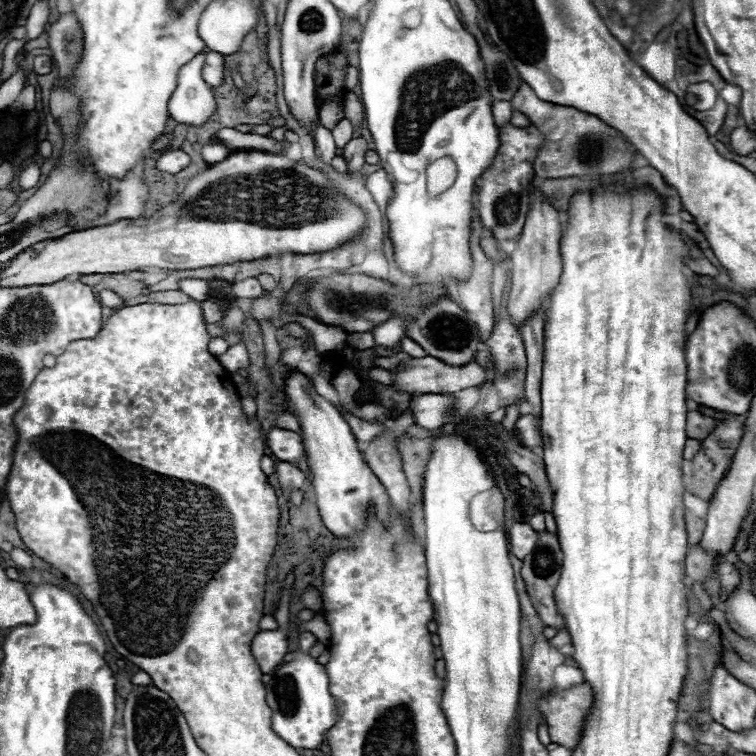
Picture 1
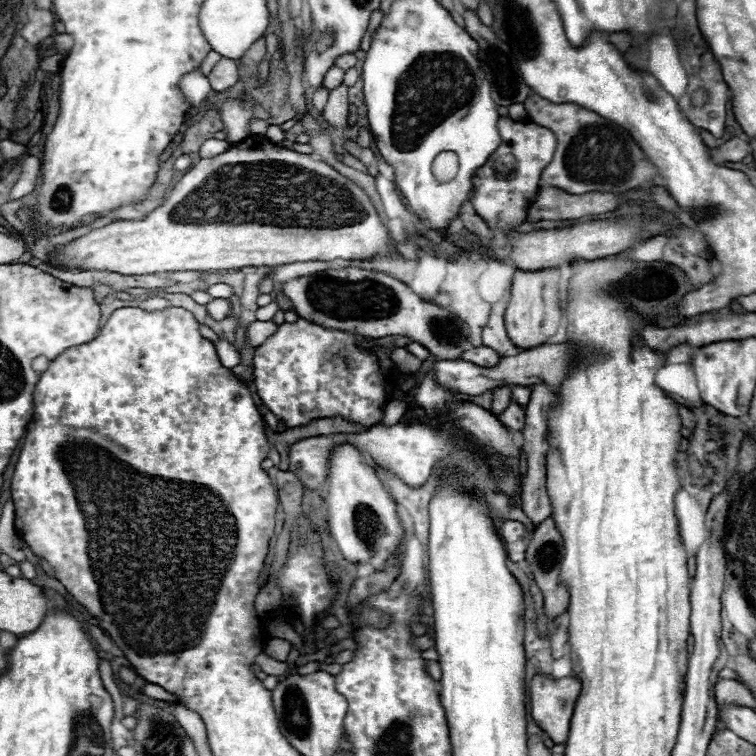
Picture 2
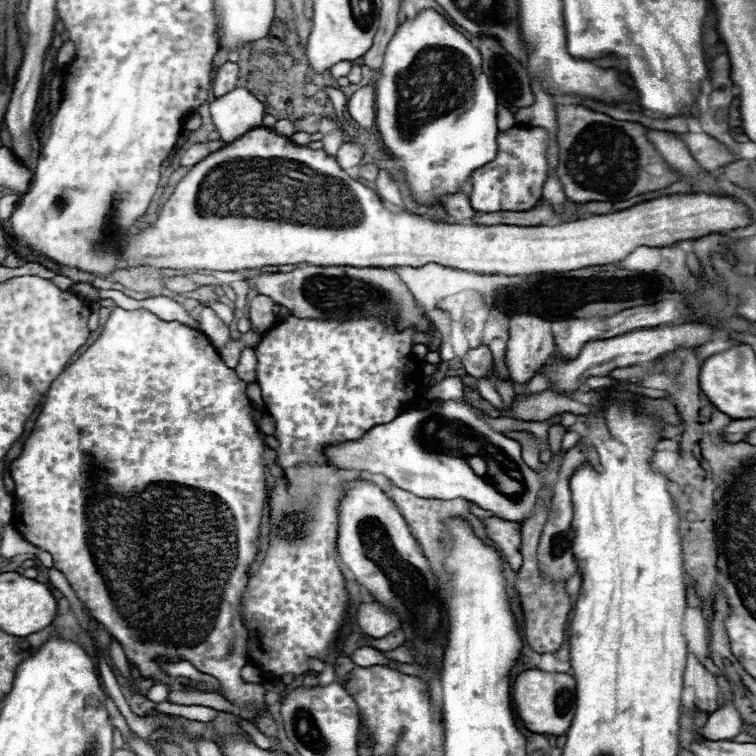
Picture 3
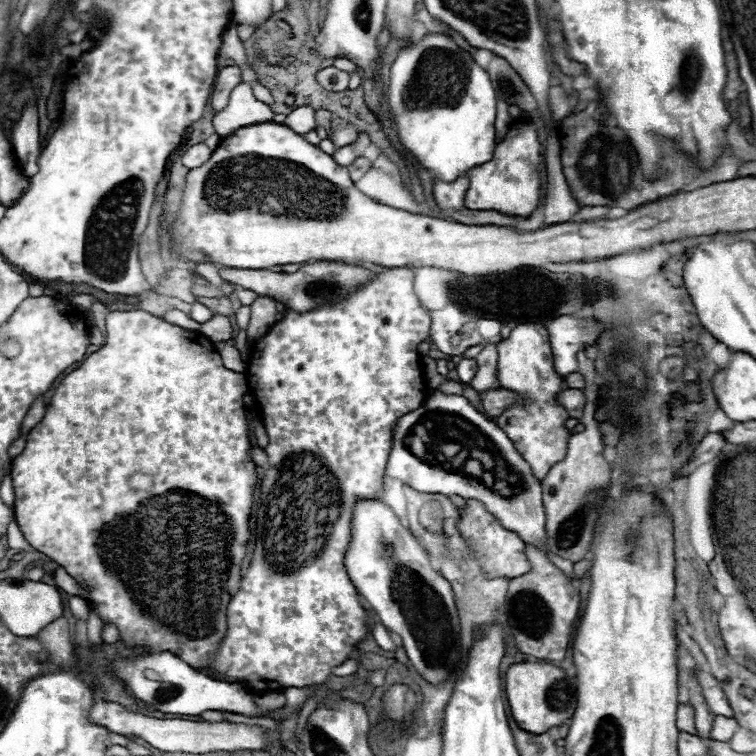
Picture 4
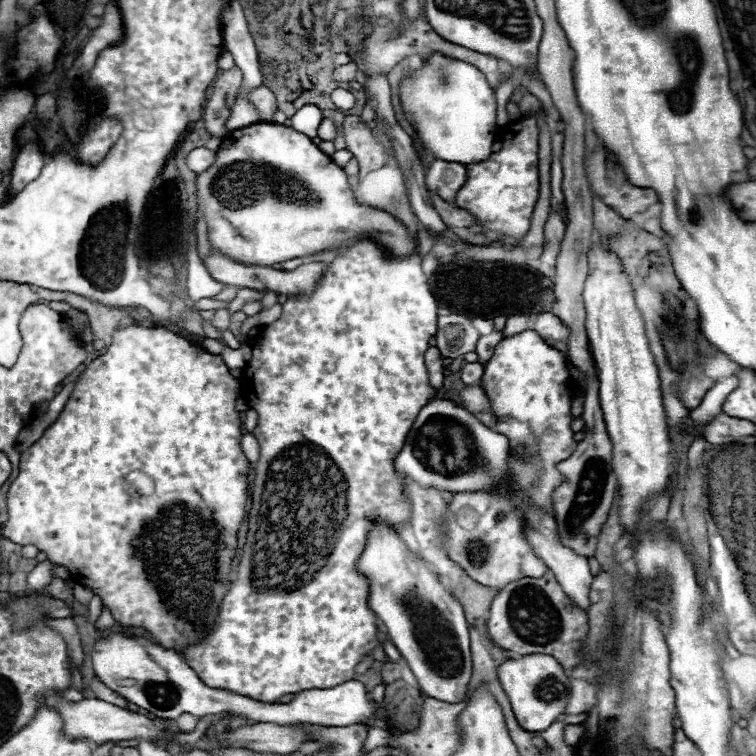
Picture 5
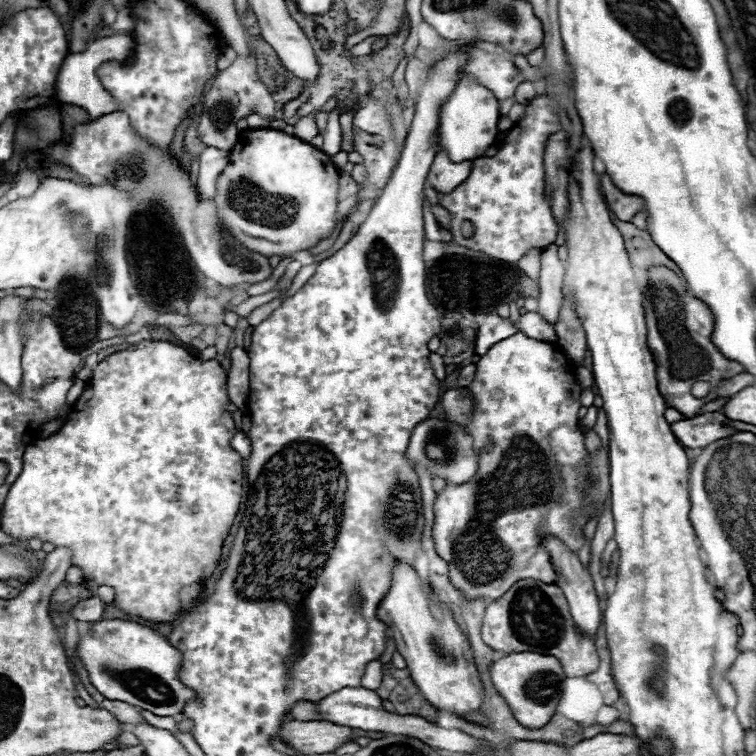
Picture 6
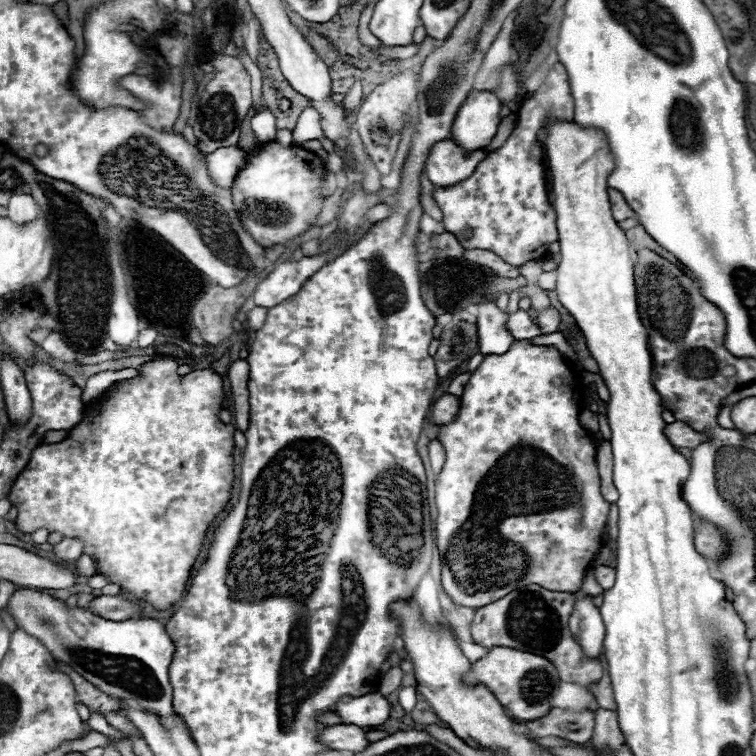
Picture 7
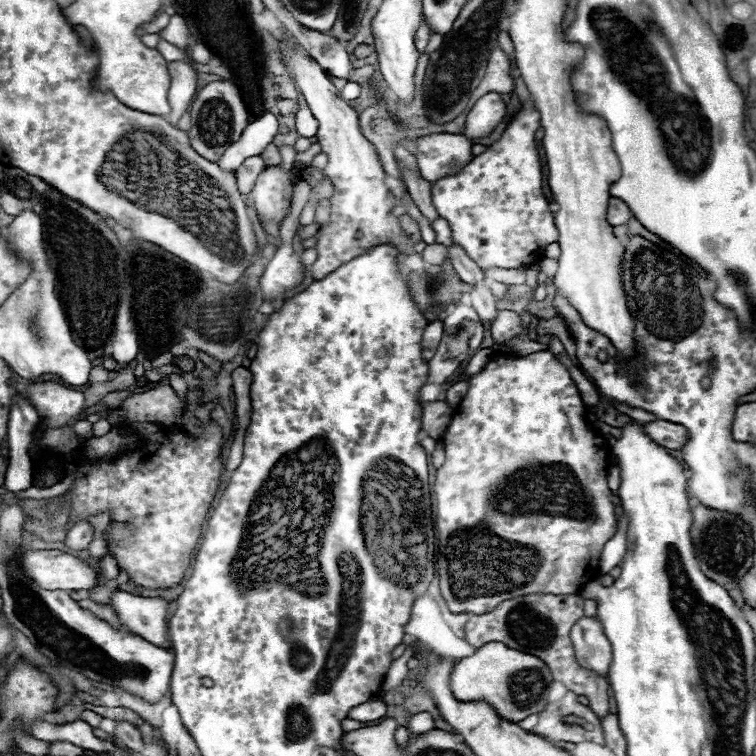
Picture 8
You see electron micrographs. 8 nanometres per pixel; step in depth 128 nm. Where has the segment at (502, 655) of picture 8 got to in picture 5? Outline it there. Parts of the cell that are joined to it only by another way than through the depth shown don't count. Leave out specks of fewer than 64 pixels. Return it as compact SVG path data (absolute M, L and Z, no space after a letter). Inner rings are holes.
M528 654L524 658L506 660L498 666L498 680L510 698L518 724L528 732L542 732L564 714L570 702L570 680L556 658L548 654Z

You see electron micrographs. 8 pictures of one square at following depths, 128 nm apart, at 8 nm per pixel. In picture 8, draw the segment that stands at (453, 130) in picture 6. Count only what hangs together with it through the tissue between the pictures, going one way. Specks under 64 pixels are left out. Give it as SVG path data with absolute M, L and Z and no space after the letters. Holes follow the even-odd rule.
M488 92L482 98L478 98L472 110L468 112L462 134L470 140L484 138L502 122L504 114L506 114L506 104L502 102L502 96L496 92Z

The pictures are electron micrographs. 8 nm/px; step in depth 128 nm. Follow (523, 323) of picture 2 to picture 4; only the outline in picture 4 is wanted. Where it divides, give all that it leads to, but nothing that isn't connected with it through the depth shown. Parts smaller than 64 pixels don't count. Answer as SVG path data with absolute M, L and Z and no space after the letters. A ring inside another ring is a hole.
M518 324L512 328L510 338L498 346L498 380L500 386L526 396L528 406L514 406L498 418L498 426L510 436L516 450L532 468L552 468L566 456L566 444L570 438L564 422L568 412L556 404L562 376L554 372L554 356L550 348L548 330L542 324Z

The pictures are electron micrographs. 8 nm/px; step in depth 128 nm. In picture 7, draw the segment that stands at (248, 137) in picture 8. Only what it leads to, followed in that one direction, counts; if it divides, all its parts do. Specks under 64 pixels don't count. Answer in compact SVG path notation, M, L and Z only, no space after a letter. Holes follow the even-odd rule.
M262 110L252 118L252 132L260 142L276 138L276 118L270 110ZM228 146L222 150L214 150L214 154L206 154L206 166L210 180L218 186L232 186L232 178L238 174L246 158L238 146Z

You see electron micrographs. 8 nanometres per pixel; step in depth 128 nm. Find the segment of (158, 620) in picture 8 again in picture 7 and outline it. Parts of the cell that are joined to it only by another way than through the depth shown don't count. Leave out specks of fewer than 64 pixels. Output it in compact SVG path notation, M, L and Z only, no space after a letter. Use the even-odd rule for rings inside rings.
M122 594L116 596L98 596L90 602L88 610L104 620L130 620L130 618L138 618L140 614L140 606L130 602L128 598L124 598Z

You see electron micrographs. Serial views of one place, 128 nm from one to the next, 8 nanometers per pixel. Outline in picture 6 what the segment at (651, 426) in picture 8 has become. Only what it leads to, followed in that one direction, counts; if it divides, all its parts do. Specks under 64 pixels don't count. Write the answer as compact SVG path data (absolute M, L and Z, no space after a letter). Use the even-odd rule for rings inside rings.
M706 412L688 420L672 422L672 432L682 446L688 448L704 448L720 438L734 436L738 430L732 426L722 412Z

